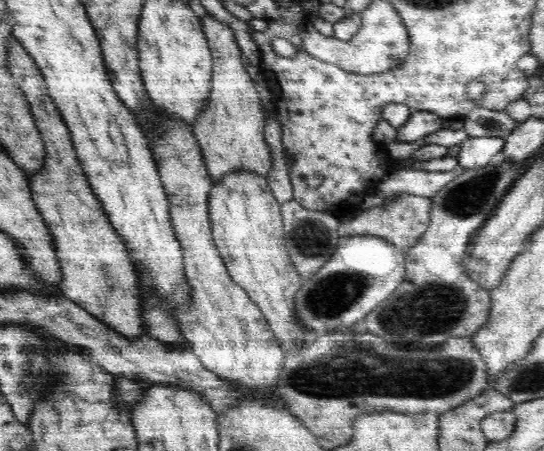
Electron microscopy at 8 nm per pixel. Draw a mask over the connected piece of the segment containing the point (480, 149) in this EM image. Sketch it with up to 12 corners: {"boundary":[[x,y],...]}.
{"boundary":[[469,137],[458,166],[485,167],[500,158],[501,137]]}

